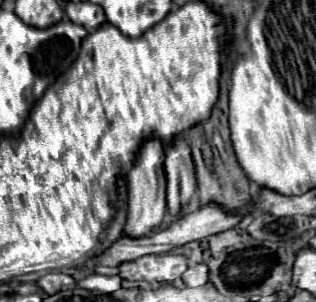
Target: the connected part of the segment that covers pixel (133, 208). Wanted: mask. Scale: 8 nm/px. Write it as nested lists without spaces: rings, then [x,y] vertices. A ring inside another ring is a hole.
[[[148,139],[136,157],[134,167],[126,175],[128,183],[128,217],[122,235],[140,239],[150,237],[160,229],[166,215],[166,177],[164,177],[164,147],[158,139]]]

